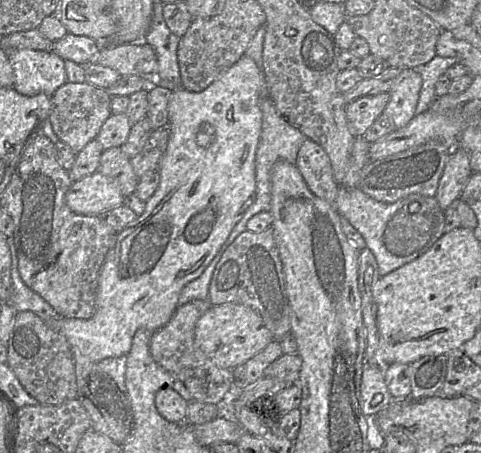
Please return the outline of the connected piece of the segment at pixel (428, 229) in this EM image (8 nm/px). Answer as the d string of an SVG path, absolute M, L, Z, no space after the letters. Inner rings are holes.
M339 186L334 205L363 236L374 254L380 276L407 264L429 249L444 233L445 210L435 196L410 194L394 203L377 201L359 188Z

